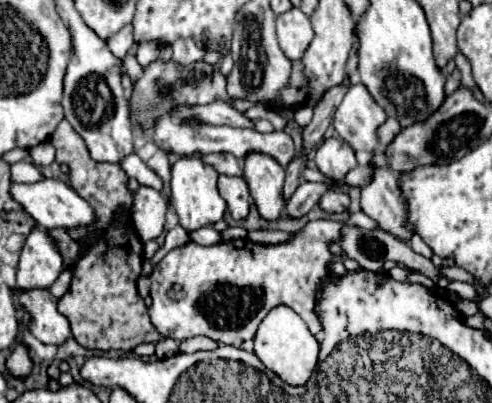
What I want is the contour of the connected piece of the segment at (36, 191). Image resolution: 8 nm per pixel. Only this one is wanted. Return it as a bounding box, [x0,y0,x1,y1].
[11,178,97,230]

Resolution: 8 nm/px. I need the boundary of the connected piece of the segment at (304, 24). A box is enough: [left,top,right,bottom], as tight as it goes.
[277,8,313,60]

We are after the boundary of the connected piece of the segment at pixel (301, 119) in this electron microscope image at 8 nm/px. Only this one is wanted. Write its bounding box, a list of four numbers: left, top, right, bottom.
[294,105,313,126]

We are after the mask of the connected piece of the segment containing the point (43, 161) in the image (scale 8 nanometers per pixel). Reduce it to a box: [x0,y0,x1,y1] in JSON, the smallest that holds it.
[29,142,55,166]

